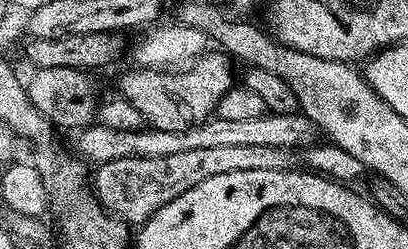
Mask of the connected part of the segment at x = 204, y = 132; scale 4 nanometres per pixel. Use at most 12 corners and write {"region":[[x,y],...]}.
{"region":[[301,111],[261,119],[212,116],[185,131],[78,130],[88,162],[155,159],[205,147],[295,151],[319,128]]}

